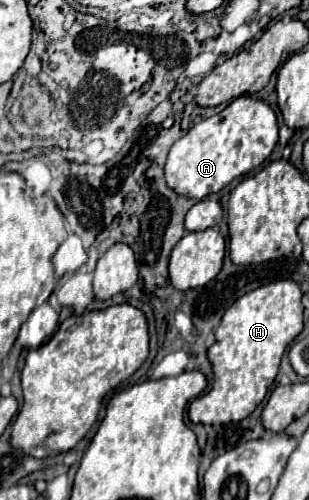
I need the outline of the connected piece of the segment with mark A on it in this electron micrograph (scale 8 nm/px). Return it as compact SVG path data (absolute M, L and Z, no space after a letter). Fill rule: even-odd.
M240 95L220 115L196 123L172 145L166 161L166 183L176 193L200 201L262 165L276 143L278 121L272 107L252 95Z

